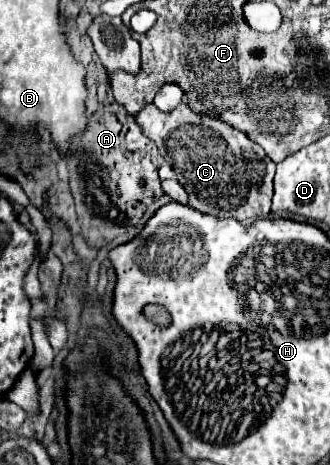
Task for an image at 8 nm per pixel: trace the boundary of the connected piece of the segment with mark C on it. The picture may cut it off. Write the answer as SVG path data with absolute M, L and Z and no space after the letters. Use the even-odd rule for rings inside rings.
M186 99L172 111L160 111L154 103L146 103L134 119L142 133L158 145L160 155L170 163L178 183L186 189L192 207L216 217L234 217L238 221L270 215L276 163L260 145L250 141L248 135L232 129L220 119L194 113ZM232 169L236 169L236 175L232 175Z

